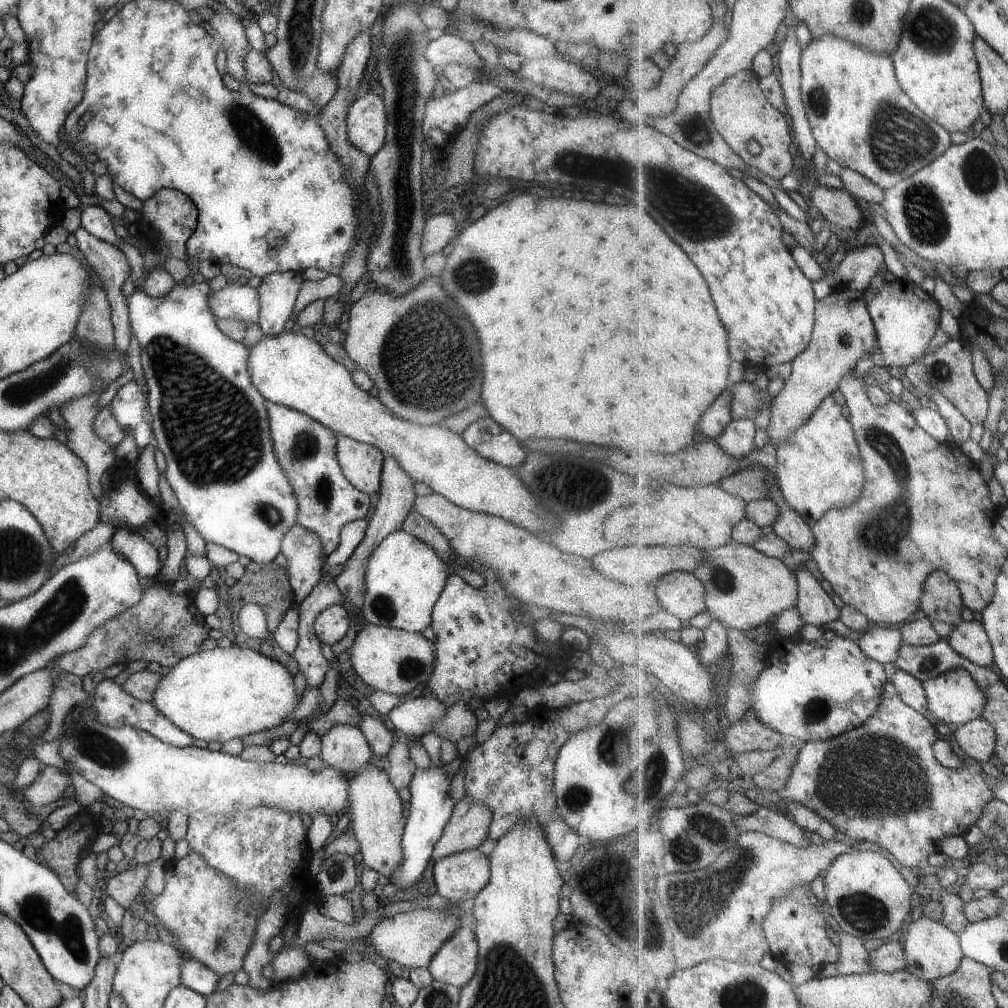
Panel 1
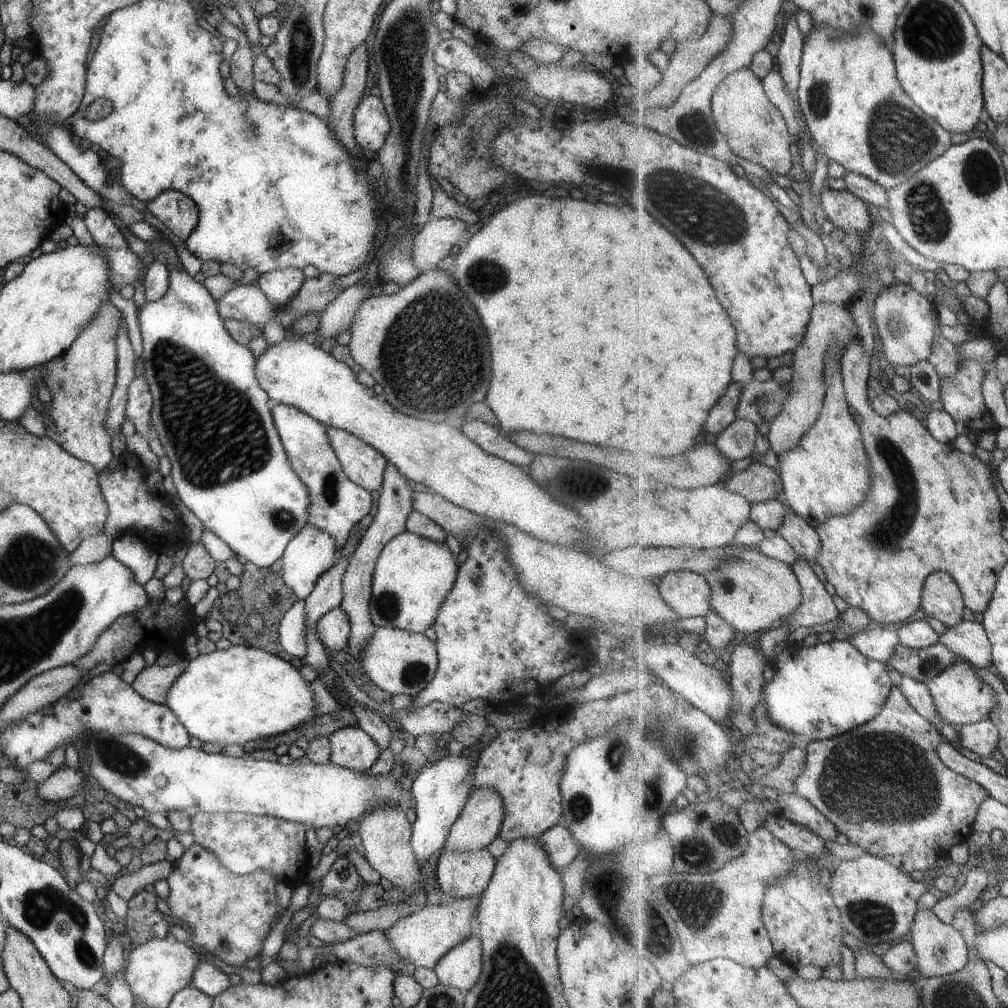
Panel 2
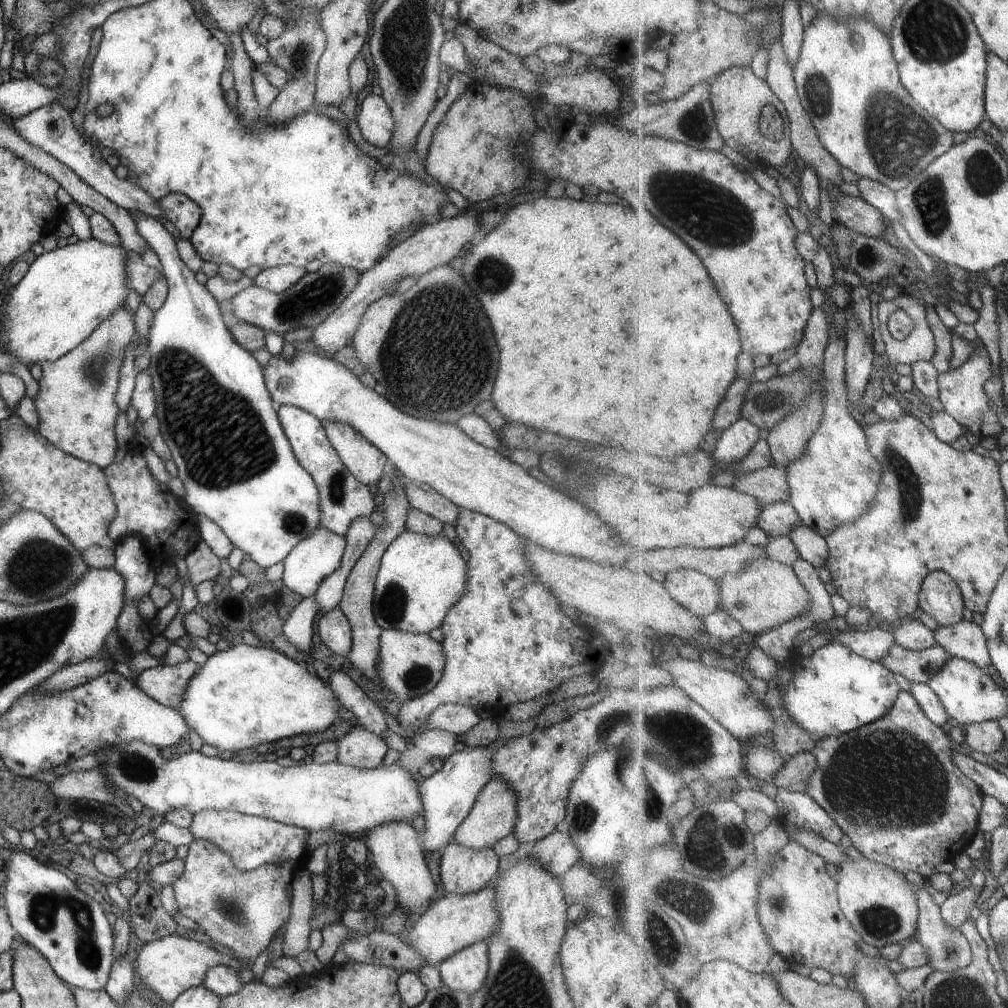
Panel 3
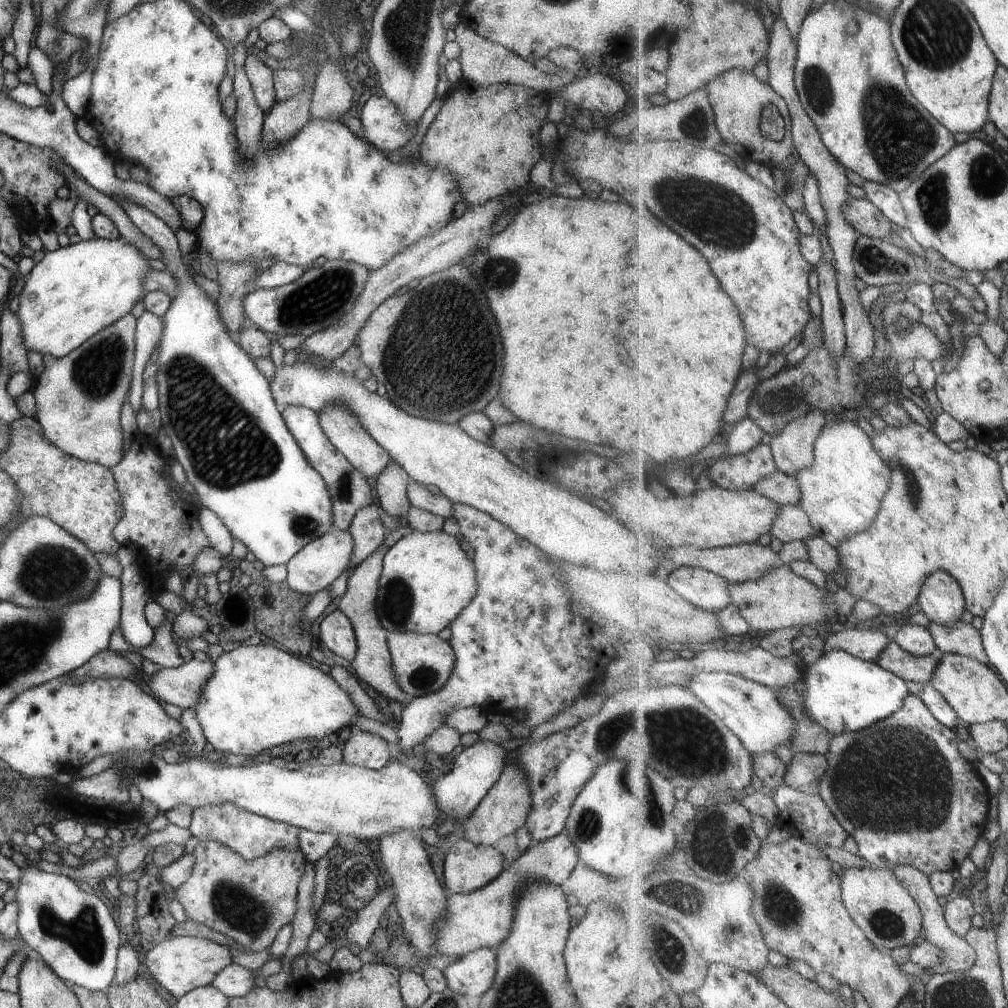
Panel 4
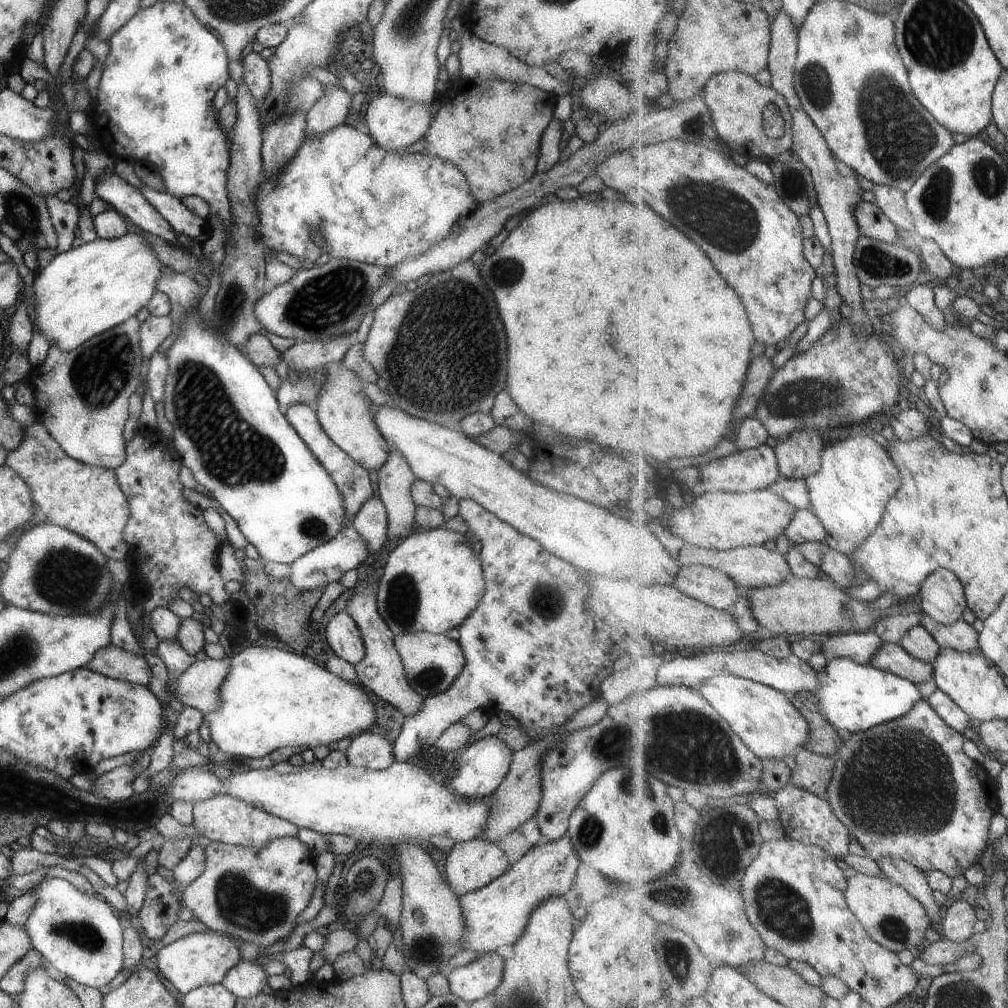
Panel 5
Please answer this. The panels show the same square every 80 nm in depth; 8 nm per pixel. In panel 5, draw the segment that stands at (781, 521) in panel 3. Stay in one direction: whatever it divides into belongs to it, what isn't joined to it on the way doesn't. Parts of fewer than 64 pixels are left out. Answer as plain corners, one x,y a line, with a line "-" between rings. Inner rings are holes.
796,508
796,513
786,528
784,536
789,540
791,546
797,546
815,541
825,543
829,533
813,511

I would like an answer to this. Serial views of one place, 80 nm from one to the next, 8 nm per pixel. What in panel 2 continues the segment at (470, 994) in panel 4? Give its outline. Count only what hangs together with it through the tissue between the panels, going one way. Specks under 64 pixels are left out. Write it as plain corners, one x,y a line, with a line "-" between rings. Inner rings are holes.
473,934
448,950
432,968
438,982
466,993
479,978
481,951
480,940

